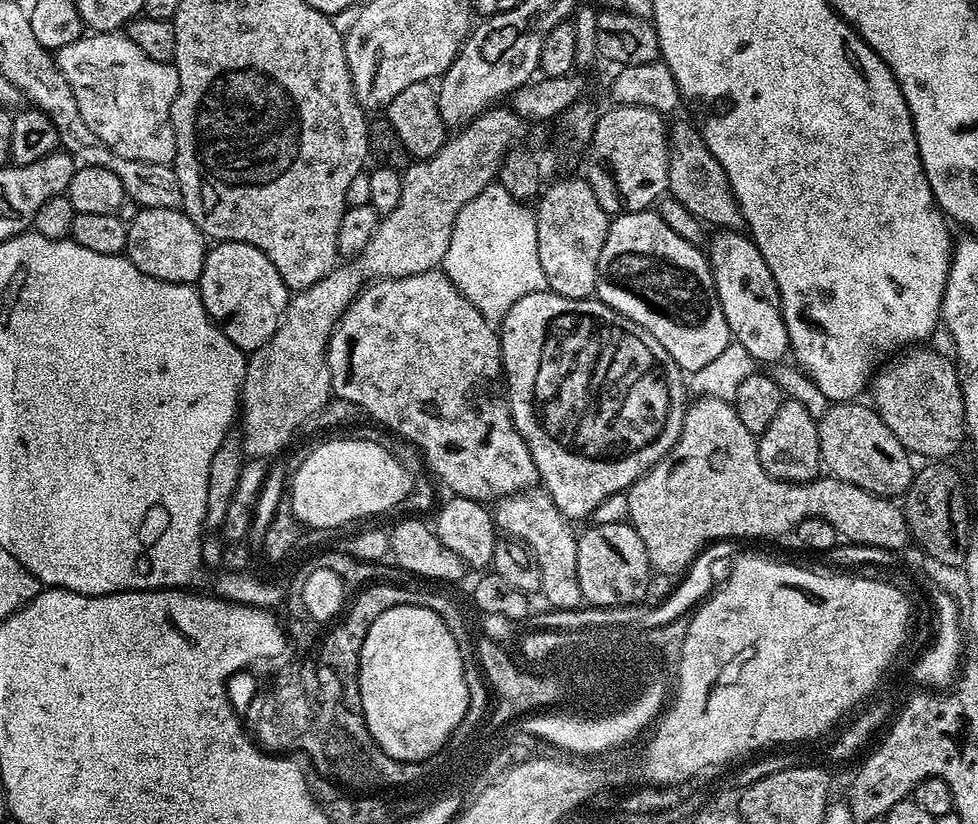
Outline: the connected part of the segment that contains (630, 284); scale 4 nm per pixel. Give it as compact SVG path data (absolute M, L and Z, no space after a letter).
M656 210L621 212L609 223L606 246L598 258L595 299L654 334L688 374L714 362L730 343L707 255L686 238L678 238Z

